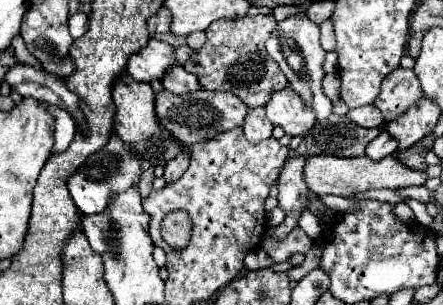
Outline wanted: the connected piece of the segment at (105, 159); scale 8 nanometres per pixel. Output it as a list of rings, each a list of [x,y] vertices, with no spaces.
[[[114,133],[110,137],[110,141],[100,151],[90,155],[86,159],[86,163],[82,163],[78,167],[78,171],[74,171],[70,175],[68,189],[70,189],[70,195],[72,195],[74,203],[76,203],[76,207],[80,209],[80,213],[92,215],[92,213],[102,211],[106,207],[106,203],[118,191],[126,191],[126,187],[138,185],[138,181],[140,181],[140,161],[130,155],[130,151],[124,145],[124,141]]]

